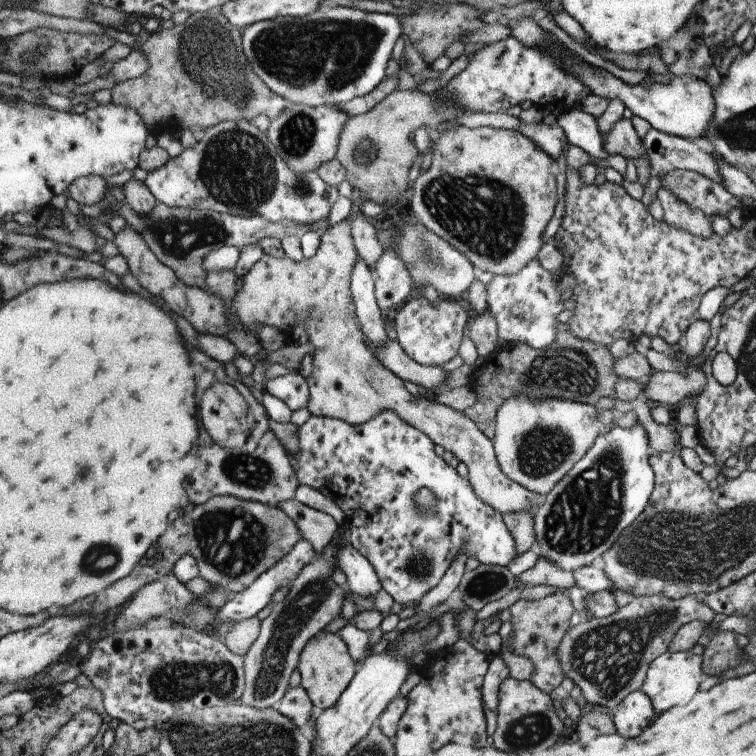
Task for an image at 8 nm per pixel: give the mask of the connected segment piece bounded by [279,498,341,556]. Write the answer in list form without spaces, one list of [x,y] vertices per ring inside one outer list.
[[[297,498],[281,504],[279,508],[283,508],[299,524],[299,528],[303,530],[303,540],[311,540],[319,556],[325,552],[325,548],[333,542],[333,538],[341,530],[341,524],[337,522],[337,518],[333,518],[327,512],[319,512]]]

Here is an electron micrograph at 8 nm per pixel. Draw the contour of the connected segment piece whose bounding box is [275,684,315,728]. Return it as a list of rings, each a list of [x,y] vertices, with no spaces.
[[[301,684],[299,688],[291,688],[287,696],[275,704],[279,712],[283,712],[287,718],[295,720],[295,724],[301,728],[307,722],[315,718],[315,704],[313,698],[309,696],[309,690]]]

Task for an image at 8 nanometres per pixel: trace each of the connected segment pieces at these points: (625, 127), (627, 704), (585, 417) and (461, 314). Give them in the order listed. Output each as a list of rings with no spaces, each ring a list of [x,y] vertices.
[[[617,120],[611,130],[605,134],[603,138],[603,150],[611,156],[611,154],[621,154],[625,160],[637,160],[639,156],[645,156],[643,146],[641,146],[641,138],[635,134],[631,120]]]
[[[639,690],[631,692],[623,698],[623,702],[615,708],[613,724],[617,734],[625,738],[635,738],[647,724],[653,720],[655,712],[651,706],[651,700]]]
[[[517,394],[507,398],[497,410],[495,422],[495,452],[503,474],[517,484],[523,484],[535,494],[549,494],[563,476],[589,452],[603,424],[597,420],[595,408],[583,402],[561,398],[531,400]]]
[[[415,294],[407,304],[403,304],[401,312],[395,318],[395,324],[399,342],[413,360],[423,366],[443,366],[459,354],[463,332],[471,328],[471,318],[461,302],[441,296],[437,304],[431,304],[425,296]]]

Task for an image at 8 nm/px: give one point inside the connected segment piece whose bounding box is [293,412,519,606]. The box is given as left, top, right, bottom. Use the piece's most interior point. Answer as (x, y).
(373, 471)

